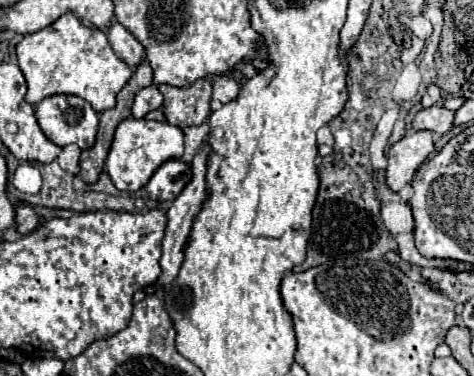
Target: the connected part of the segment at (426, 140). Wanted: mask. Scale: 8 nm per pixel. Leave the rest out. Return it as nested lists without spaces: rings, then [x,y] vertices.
[[[430,130],[408,132],[400,142],[392,144],[392,148],[388,150],[386,170],[388,186],[394,192],[406,186],[430,152],[434,152],[434,132]]]

